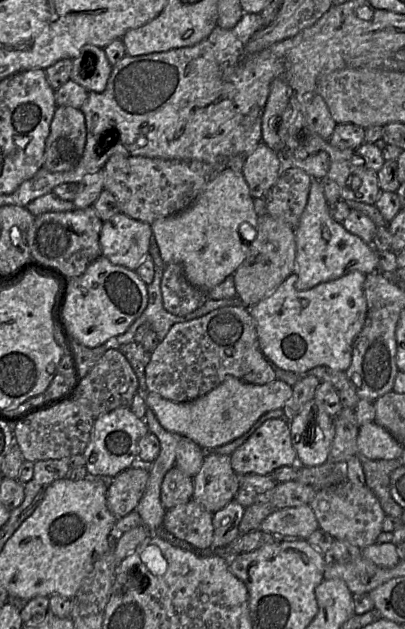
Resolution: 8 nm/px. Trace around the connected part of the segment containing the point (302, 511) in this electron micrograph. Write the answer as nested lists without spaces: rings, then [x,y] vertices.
[[[310,505],[277,508],[260,525],[262,531],[307,539],[319,524]]]

